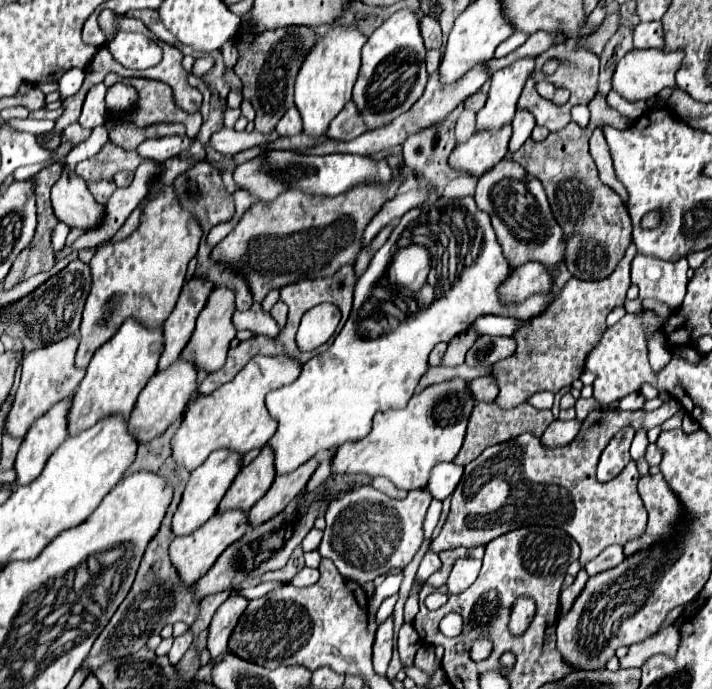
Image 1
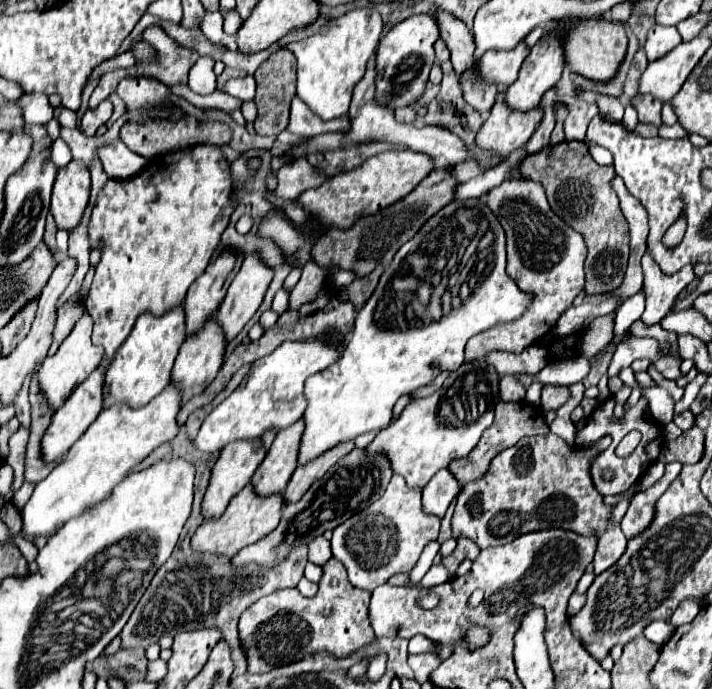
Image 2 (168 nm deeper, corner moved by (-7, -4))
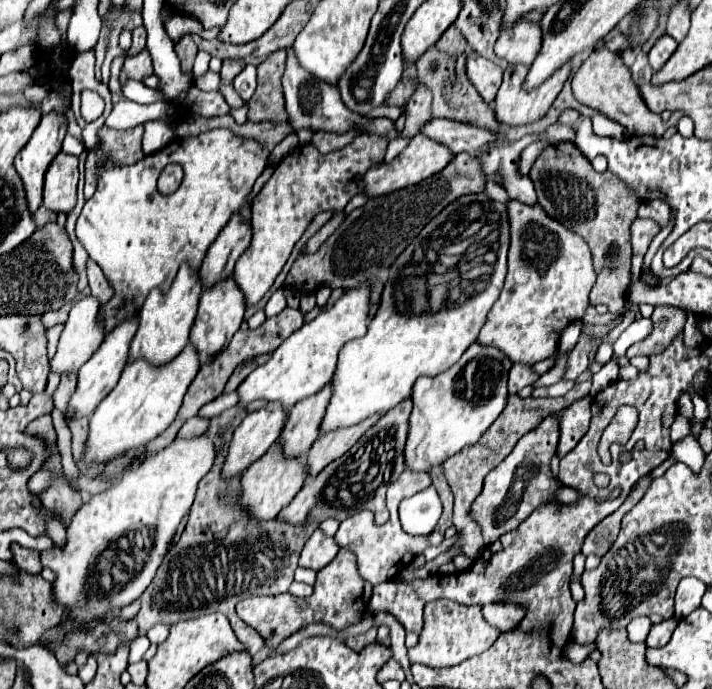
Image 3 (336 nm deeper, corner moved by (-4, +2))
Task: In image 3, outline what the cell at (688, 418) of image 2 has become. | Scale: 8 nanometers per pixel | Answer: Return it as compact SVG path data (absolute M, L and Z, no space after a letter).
M677 416L673 426L671 426L671 442L681 442L685 438L685 434L689 434L689 420L685 416Z

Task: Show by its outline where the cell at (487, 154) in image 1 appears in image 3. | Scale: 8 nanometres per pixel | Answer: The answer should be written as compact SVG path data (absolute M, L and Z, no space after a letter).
M511 64L507 70L505 70L505 76L503 76L503 84L499 88L499 94L495 98L495 112L497 112L497 120L503 122L503 124L509 124L509 126L519 126L519 124L527 124L527 122L535 122L539 118L543 118L547 114L547 110L551 108L553 100L559 96L563 84L567 82L567 78L571 76L571 64L563 64L561 70L557 70L551 78L547 78L539 88L527 92L523 90L523 82L527 78L527 70L529 66L525 64Z

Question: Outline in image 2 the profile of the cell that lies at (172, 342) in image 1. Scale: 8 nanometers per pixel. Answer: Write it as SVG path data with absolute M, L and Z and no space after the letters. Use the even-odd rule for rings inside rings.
M218 250L214 254L204 274L190 286L186 294L186 300L184 300L186 336L196 334L206 324L206 320L218 310L243 260L242 254L239 254L236 260L236 252L232 250ZM234 262L236 262L235 266ZM230 270L232 270L231 273Z

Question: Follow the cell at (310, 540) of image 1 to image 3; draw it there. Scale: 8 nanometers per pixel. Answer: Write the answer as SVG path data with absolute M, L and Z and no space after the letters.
M315 530L301 552L299 566L311 568L317 572L317 570L325 568L337 556L337 552L339 552L339 546L337 546L335 538L325 536L323 530Z

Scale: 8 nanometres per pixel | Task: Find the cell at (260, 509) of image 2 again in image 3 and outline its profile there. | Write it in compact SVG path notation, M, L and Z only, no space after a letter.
M277 440L255 464L251 464L243 472L243 478L241 478L241 486L243 486L241 502L243 502L243 506L249 508L249 512L257 520L271 520L301 490L301 486L307 480L307 476L309 474L305 470L305 460L303 458L285 456L283 454L283 444L281 444L281 440Z

